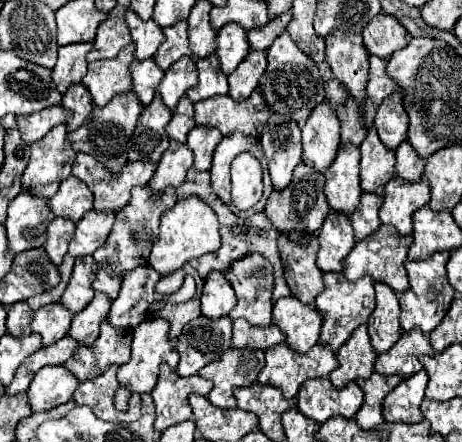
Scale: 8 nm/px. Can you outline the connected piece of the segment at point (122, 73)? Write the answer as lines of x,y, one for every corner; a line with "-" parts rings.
128,44
116,58
112,60
96,60
88,64
88,74
82,84
90,90
94,106
104,106
116,94
132,90
132,78
128,72
128,64
134,60
134,46

